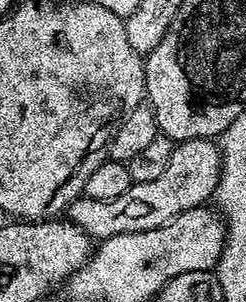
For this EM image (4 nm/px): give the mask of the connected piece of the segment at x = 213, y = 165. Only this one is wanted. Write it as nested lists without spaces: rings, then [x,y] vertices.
[[[214,139],[180,140],[173,150],[173,158],[169,158],[169,166],[158,178],[149,182],[131,183],[123,194],[108,201],[86,195],[78,196],[71,204],[69,218],[95,242],[108,240],[117,234],[133,234],[165,226],[177,218],[177,214],[204,207],[214,197],[222,165],[223,153]]]

